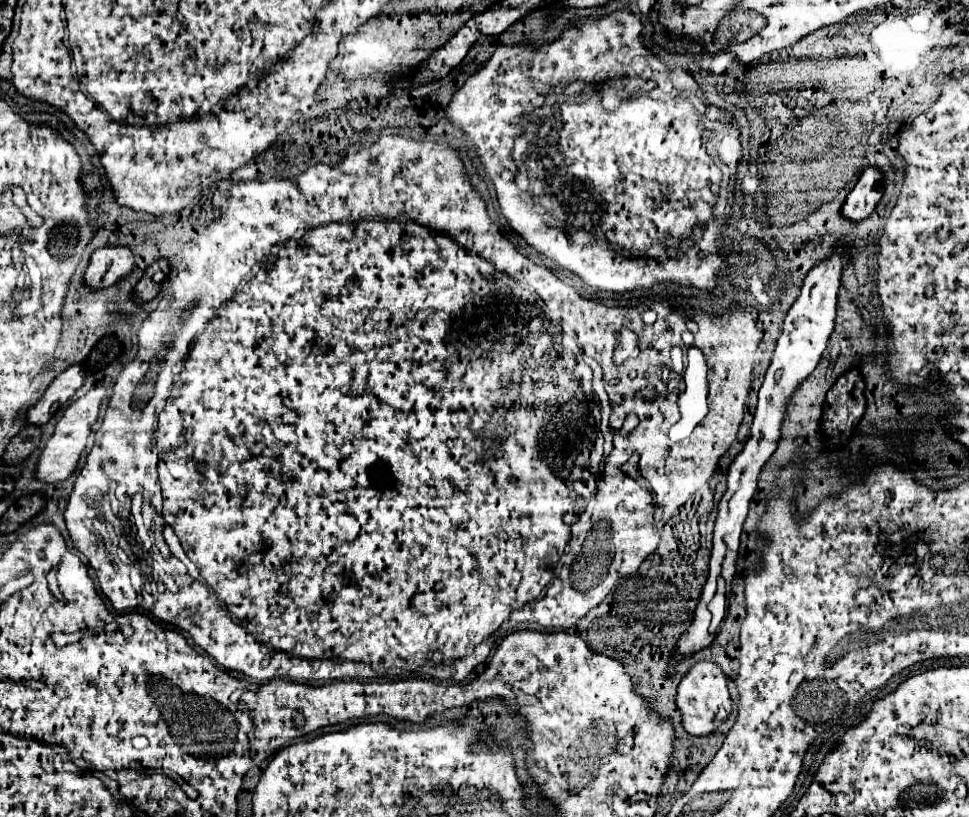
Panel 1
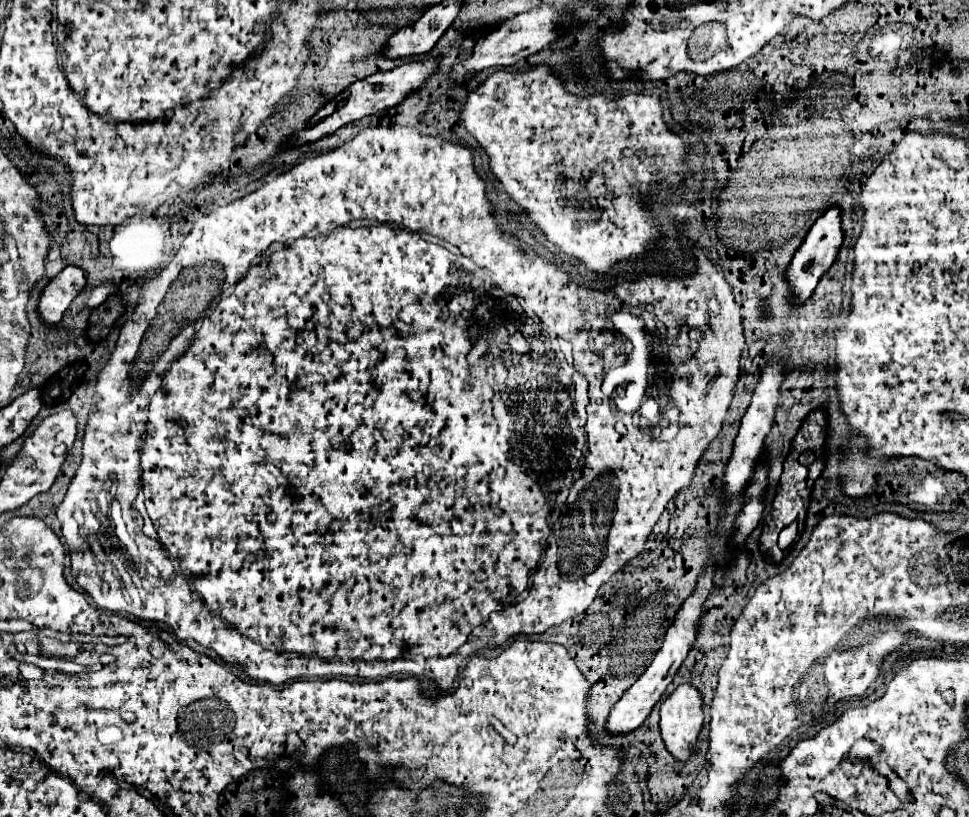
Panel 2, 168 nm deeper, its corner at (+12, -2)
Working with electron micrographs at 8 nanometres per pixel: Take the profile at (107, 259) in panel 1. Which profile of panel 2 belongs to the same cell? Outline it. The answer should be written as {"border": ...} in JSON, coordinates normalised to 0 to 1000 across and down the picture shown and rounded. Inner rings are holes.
{"border":[[[70,324],[52,346],[45,351],[41,368],[39,368],[39,388],[47,400],[58,400],[64,393],[66,381],[74,371],[74,366],[87,354],[89,339],[83,327]]]}

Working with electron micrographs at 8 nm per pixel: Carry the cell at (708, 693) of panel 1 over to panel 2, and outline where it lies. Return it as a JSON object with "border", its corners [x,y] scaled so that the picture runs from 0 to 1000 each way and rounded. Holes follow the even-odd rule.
{"border":[[[710,836],[700,838],[681,863],[683,907],[698,931],[710,931],[714,924],[724,882],[724,851]]]}

